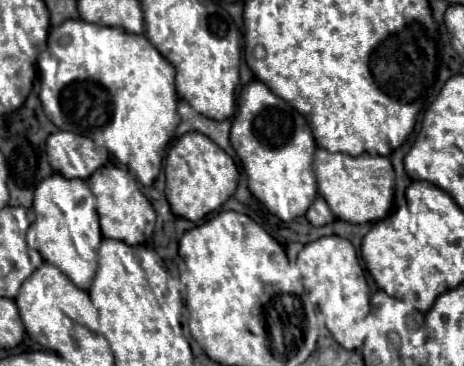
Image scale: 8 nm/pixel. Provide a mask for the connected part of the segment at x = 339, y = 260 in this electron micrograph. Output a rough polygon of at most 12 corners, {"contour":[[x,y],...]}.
{"contour":[[318,238],[296,264],[326,326],[364,348],[374,316],[350,240]]}

